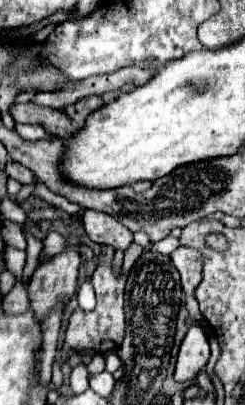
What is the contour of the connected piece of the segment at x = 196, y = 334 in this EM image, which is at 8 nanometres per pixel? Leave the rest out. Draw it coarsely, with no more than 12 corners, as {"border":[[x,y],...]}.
{"border":[[189,327],[177,357],[175,381],[193,381],[207,365],[209,341]]}

